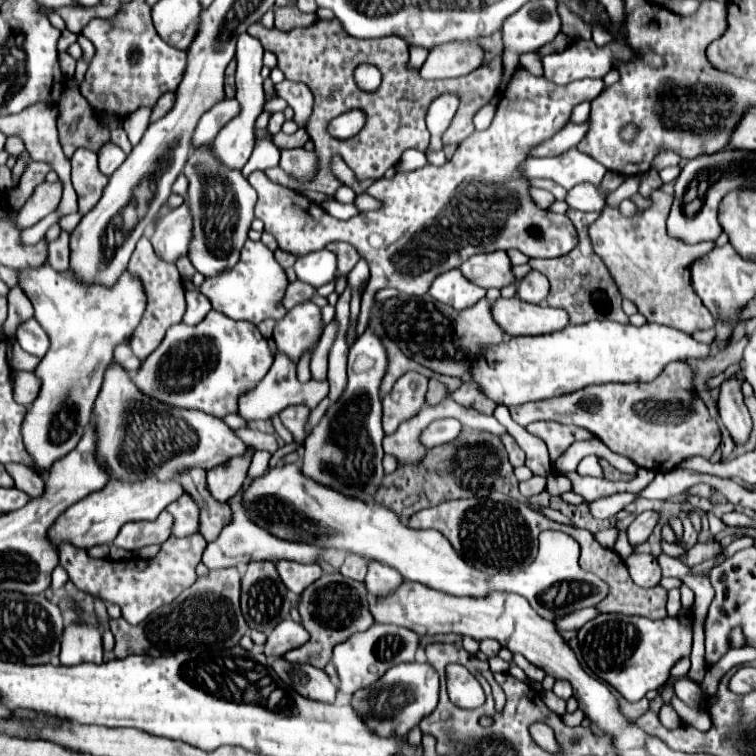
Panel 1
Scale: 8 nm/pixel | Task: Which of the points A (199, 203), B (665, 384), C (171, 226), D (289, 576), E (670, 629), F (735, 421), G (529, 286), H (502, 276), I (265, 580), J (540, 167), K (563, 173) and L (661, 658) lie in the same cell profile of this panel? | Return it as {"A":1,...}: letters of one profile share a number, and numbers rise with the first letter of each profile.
{"A":1,"B":2,"C":3,"D":4,"E":5,"F":6,"G":7,"H":8,"I":9,"J":10,"K":10,"L":5}

